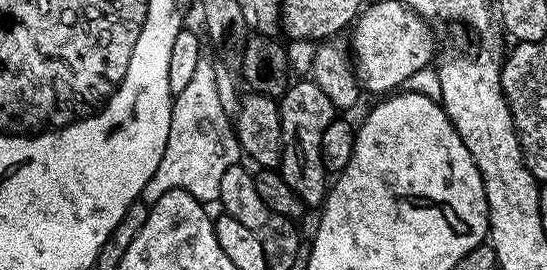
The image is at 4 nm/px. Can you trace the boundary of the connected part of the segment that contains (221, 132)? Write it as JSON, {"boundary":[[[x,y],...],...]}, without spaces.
{"boundary":[[[203,56],[195,64],[195,72],[187,88],[173,98],[171,132],[167,136],[167,148],[155,176],[147,180],[143,195],[146,203],[152,204],[168,190],[182,190],[198,198],[202,204],[216,203],[219,199],[219,184],[223,172],[242,161],[243,151],[237,142],[237,132],[230,118],[219,104],[216,85],[213,83],[214,59]]]}

